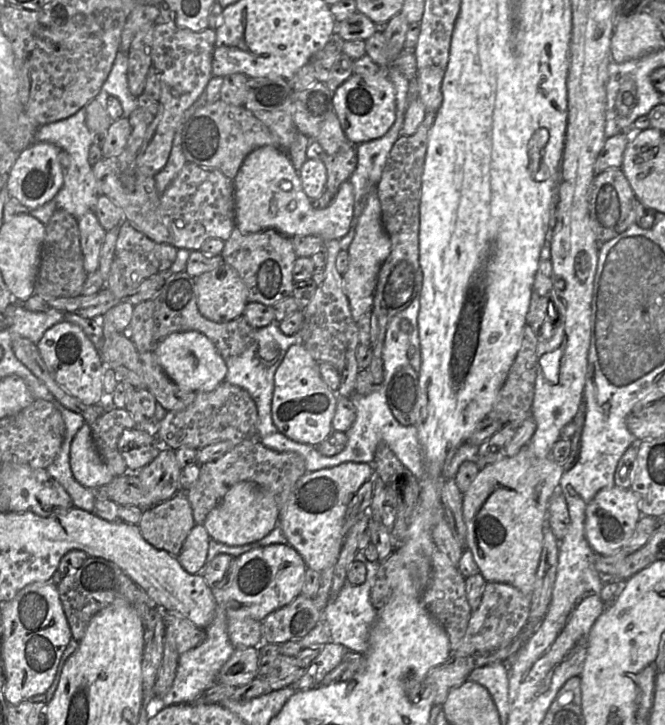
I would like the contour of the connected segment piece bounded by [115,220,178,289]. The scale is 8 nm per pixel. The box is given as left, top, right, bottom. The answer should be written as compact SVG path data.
M125 220L119 231L115 255L123 269L125 286L137 288L145 279L168 270L174 263L178 248L158 243Z

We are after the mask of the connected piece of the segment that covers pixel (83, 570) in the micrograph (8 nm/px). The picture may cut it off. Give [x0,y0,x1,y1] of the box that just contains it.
[57,557,154,641]

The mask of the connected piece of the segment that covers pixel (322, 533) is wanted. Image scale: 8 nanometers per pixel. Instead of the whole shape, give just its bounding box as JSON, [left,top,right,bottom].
[278,462,374,573]

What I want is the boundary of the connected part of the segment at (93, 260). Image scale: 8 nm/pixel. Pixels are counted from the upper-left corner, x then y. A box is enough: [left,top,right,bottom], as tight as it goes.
[78,211,106,273]

